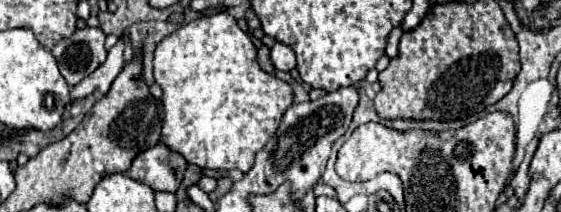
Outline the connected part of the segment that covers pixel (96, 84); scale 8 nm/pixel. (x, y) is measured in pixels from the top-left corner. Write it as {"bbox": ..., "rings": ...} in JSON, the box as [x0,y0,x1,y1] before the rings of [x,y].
{"bbox":[72,38,124,98],"rings":[[[120,38],[110,50],[108,50],[108,58],[104,64],[100,64],[90,76],[86,76],[80,84],[76,84],[72,88],[72,98],[84,98],[92,92],[100,92],[106,94],[108,86],[112,84],[112,80],[120,74],[120,70],[124,68],[124,40]]]}

